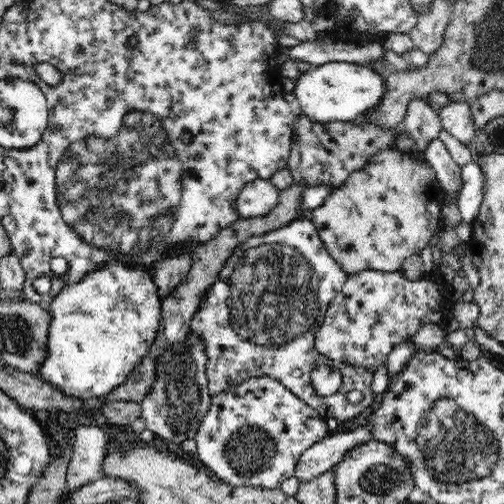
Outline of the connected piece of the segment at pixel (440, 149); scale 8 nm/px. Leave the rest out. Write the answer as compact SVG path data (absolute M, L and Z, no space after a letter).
M439 140L433 142L431 147L421 154L435 170L435 176L437 176L444 194L453 198L453 202L455 202L457 192L461 189L461 166L452 159L450 153Z

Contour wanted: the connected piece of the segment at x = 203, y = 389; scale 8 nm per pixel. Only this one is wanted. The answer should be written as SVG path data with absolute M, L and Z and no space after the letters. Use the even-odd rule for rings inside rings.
M190 332L185 341L170 344L164 354L156 362L157 375L152 386L151 392L138 402L142 407L142 416L145 420L146 428L150 432L155 432L158 439L164 444L173 444L180 446L184 440L195 438L197 430L200 428L202 419L206 416L212 397L209 394L208 381L206 376L206 363L208 357L205 353L205 344L201 336Z

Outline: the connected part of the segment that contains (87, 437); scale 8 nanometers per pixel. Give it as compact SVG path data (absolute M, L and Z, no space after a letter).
M79 425L72 431L70 450L71 461L63 496L102 477L106 433L98 425Z

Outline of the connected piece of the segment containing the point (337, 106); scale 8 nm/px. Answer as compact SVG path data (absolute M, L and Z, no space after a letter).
M327 62L322 66L311 68L294 80L291 97L298 100L301 114L310 120L318 121L352 121L363 116L366 111L373 110L381 102L385 94L385 77L374 73L370 66L362 66L349 62Z

